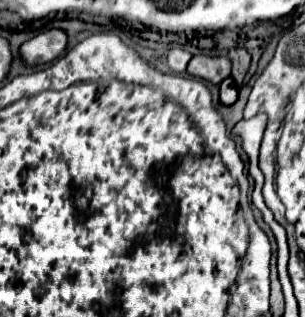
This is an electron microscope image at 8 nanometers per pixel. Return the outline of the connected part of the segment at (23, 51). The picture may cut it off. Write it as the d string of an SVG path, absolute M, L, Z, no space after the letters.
M62 30L42 32L20 46L20 60L26 66L38 66L38 64L52 62L56 56L64 52L66 40L68 38Z

